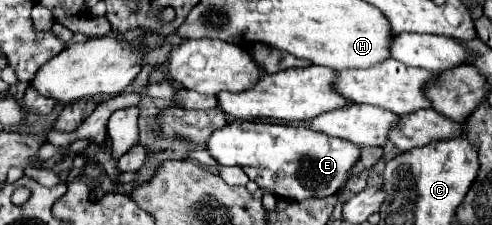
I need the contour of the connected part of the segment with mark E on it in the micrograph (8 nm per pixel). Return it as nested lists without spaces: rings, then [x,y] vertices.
[[[234,121],[212,133],[208,151],[220,165],[254,167],[254,181],[258,187],[272,189],[288,201],[340,193],[350,179],[350,169],[360,159],[360,145],[314,131],[304,123],[272,125]]]

